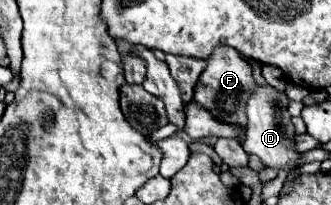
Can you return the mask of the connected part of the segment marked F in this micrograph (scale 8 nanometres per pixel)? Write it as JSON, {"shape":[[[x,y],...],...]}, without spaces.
{"shape":[[[219,45],[219,47],[215,47],[213,55],[207,59],[207,69],[201,73],[201,77],[197,81],[193,101],[197,105],[201,105],[203,109],[211,109],[213,117],[217,117],[219,121],[225,121],[225,123],[237,125],[237,127],[245,127],[247,125],[245,105],[249,101],[249,93],[253,93],[255,87],[257,87],[257,81],[253,79],[253,71],[239,57],[239,51],[233,47],[227,47],[227,45]]]}

